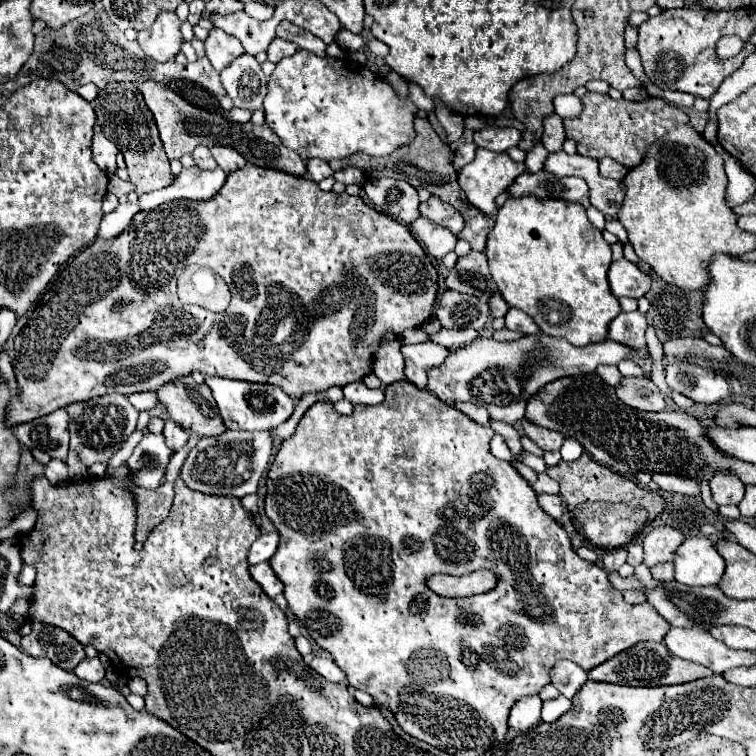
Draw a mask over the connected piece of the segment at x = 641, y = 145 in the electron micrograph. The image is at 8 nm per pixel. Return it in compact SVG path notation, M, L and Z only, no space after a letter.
M586 93L582 99L582 113L574 119L564 119L564 129L566 137L576 141L578 155L600 159L600 157L610 157L624 167L634 167L642 161L646 149L666 135L672 127L688 123L688 115L678 109L668 105L664 99L658 97L648 97L644 101L614 101L604 93Z

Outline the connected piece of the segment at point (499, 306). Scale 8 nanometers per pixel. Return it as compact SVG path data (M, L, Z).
M494 293L494 295L490 297L488 305L490 305L490 313L492 313L494 317L504 317L506 311L508 311L508 303L504 303L504 299L502 299L500 293Z

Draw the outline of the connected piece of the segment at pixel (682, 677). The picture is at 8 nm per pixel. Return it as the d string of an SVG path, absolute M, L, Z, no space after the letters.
M638 643L632 651L624 651L624 655L616 655L616 659L608 659L600 667L588 671L588 679L616 683L616 685L630 685L630 687L660 687L660 685L678 685L690 683L702 677L714 675L708 667L702 667L692 661L684 661L668 651L664 643Z

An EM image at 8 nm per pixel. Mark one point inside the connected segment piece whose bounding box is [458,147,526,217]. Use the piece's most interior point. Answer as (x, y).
(490, 174)

